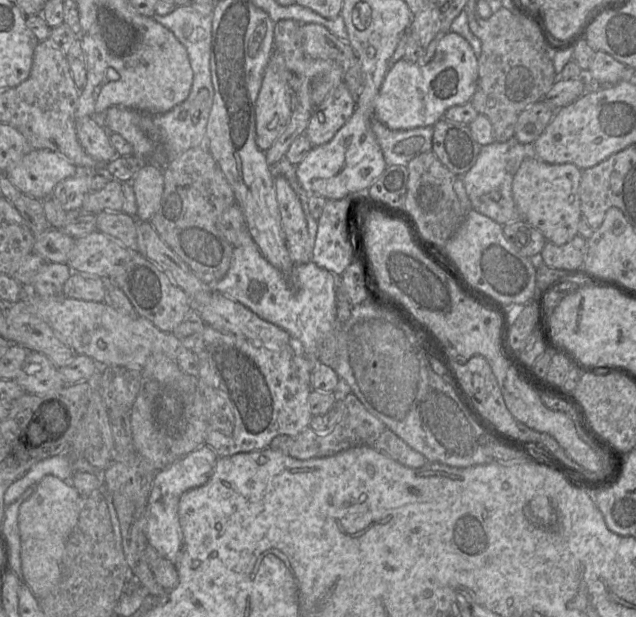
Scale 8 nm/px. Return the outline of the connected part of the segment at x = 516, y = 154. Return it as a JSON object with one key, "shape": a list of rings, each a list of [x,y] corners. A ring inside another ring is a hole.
{"shape":[[[514,138],[482,146],[473,167],[461,177],[457,177],[461,179],[468,194],[470,209],[502,226],[518,221],[520,214],[512,196],[512,180],[521,163],[532,155],[532,146],[524,146]]]}

